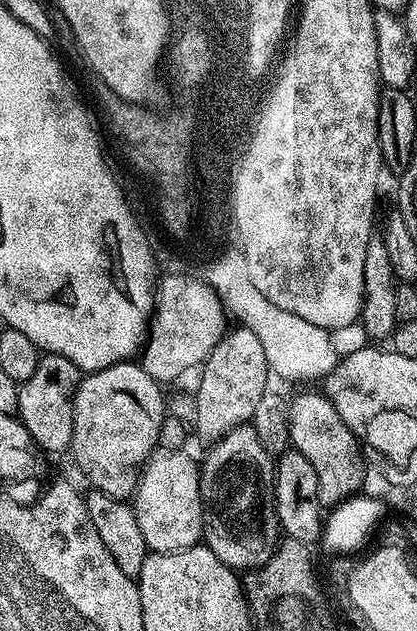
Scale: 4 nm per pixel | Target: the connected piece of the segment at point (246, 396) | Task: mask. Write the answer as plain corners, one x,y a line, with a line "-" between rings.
244,328
230,329
215,344
200,367
201,379
195,393
195,419
197,434
208,444
215,444
227,436
236,426
244,426
259,408
259,400
265,393
265,386
271,379
271,371
264,359
262,345
253,332

